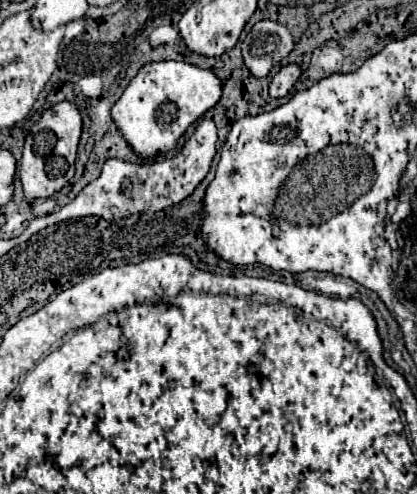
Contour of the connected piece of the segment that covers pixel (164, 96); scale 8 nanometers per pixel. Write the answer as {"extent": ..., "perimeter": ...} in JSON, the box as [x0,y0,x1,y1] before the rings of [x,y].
{"extent":[111,61,221,157],"perimeter":[[[159,61],[139,69],[111,109],[111,117],[127,145],[139,157],[171,151],[187,127],[201,119],[221,99],[221,81],[207,69],[183,61]]]}

